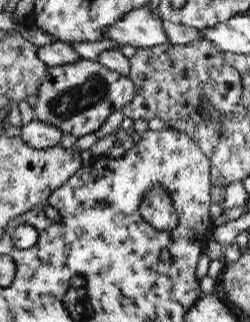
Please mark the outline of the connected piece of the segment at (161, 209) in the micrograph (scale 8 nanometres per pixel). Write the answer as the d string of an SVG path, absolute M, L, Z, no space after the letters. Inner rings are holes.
M160 184L146 193L146 197L141 203L141 214L159 230L174 229L180 221L169 191Z

